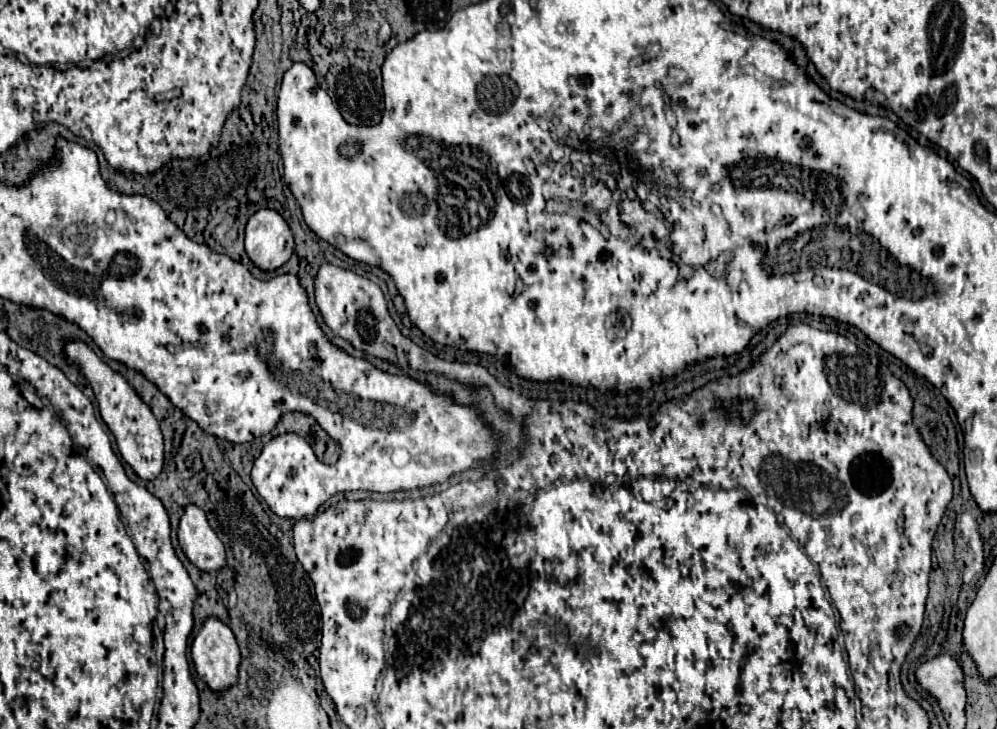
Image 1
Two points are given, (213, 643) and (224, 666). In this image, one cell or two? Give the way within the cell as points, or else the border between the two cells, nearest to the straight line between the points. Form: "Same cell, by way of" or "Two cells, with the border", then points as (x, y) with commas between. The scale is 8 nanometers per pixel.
Same cell, by way of (220, 652)

